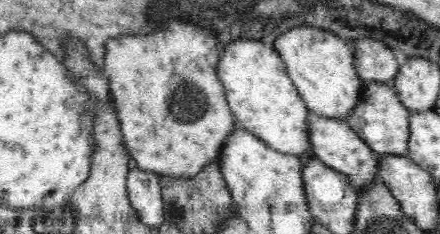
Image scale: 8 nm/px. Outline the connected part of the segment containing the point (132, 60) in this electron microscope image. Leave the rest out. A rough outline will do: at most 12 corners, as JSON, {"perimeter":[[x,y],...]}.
{"perimeter":[[173,20],[107,42],[141,170],[195,176],[236,130],[219,44]]}

